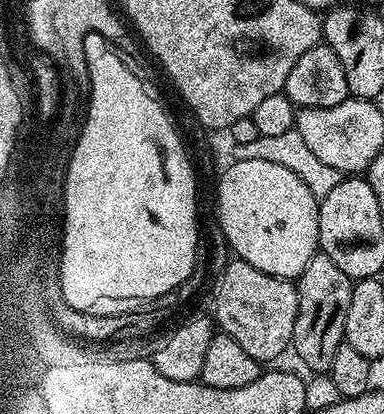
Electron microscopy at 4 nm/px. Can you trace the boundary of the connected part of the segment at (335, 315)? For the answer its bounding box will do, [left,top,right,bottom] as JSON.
[292,254,354,373]

